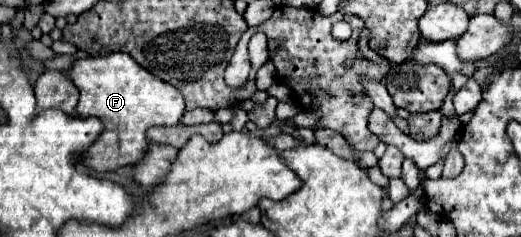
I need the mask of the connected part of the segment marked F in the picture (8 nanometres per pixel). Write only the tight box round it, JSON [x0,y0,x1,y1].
[68,54,184,172]

